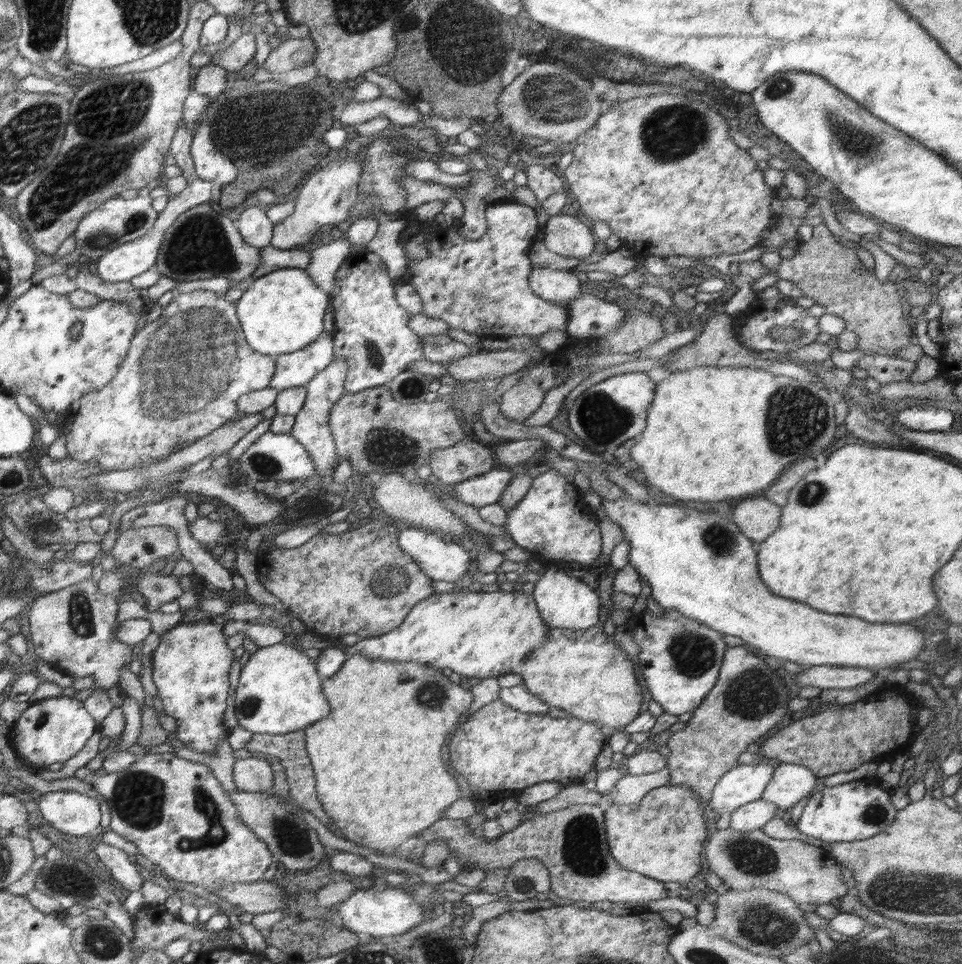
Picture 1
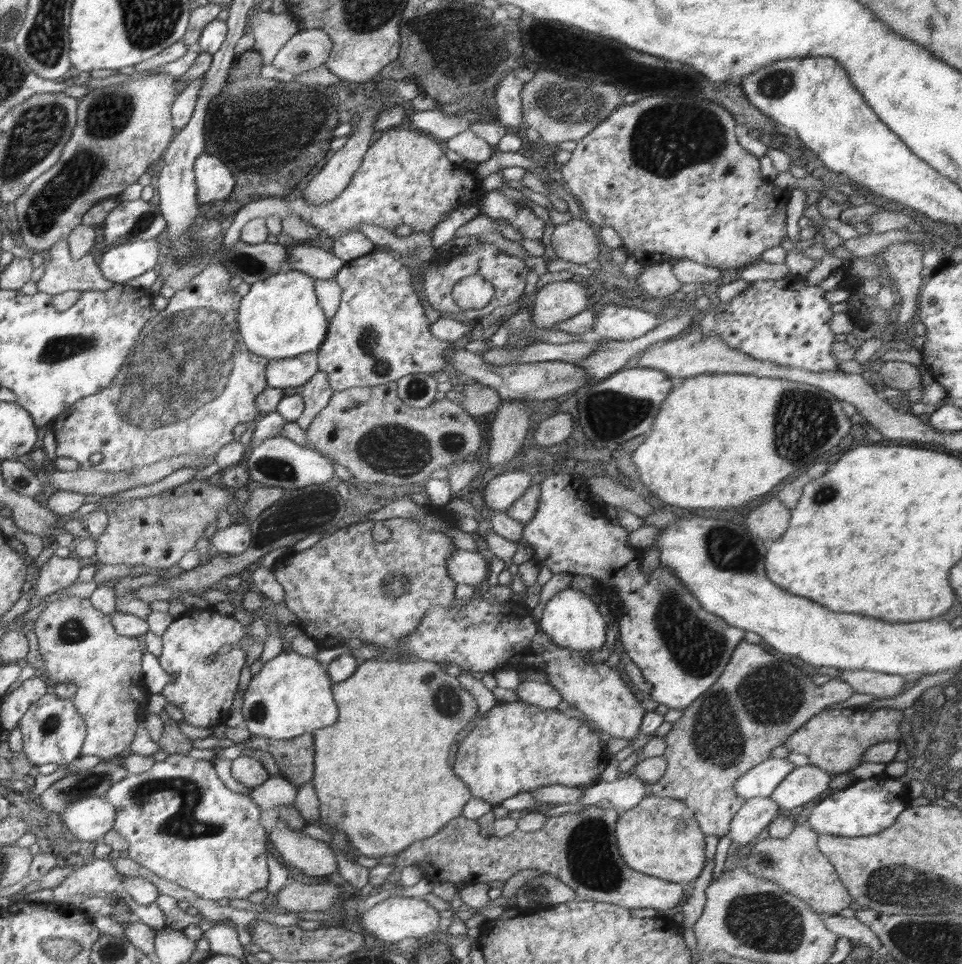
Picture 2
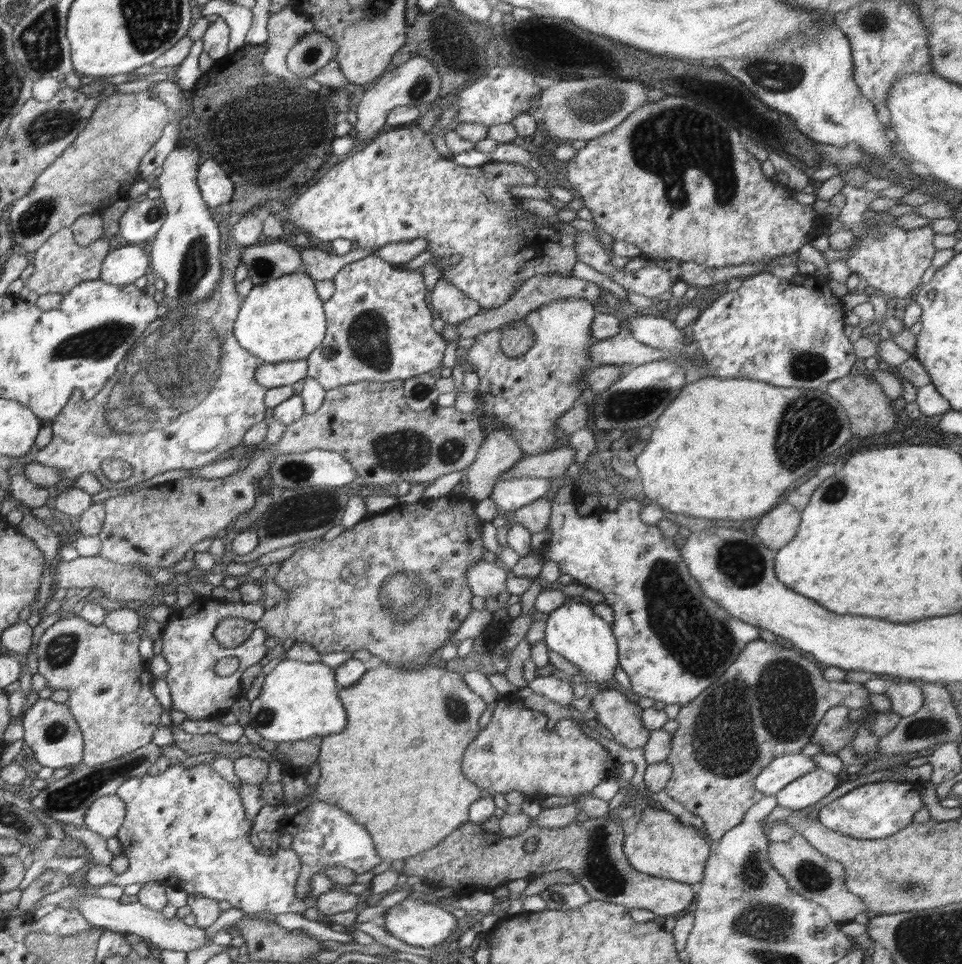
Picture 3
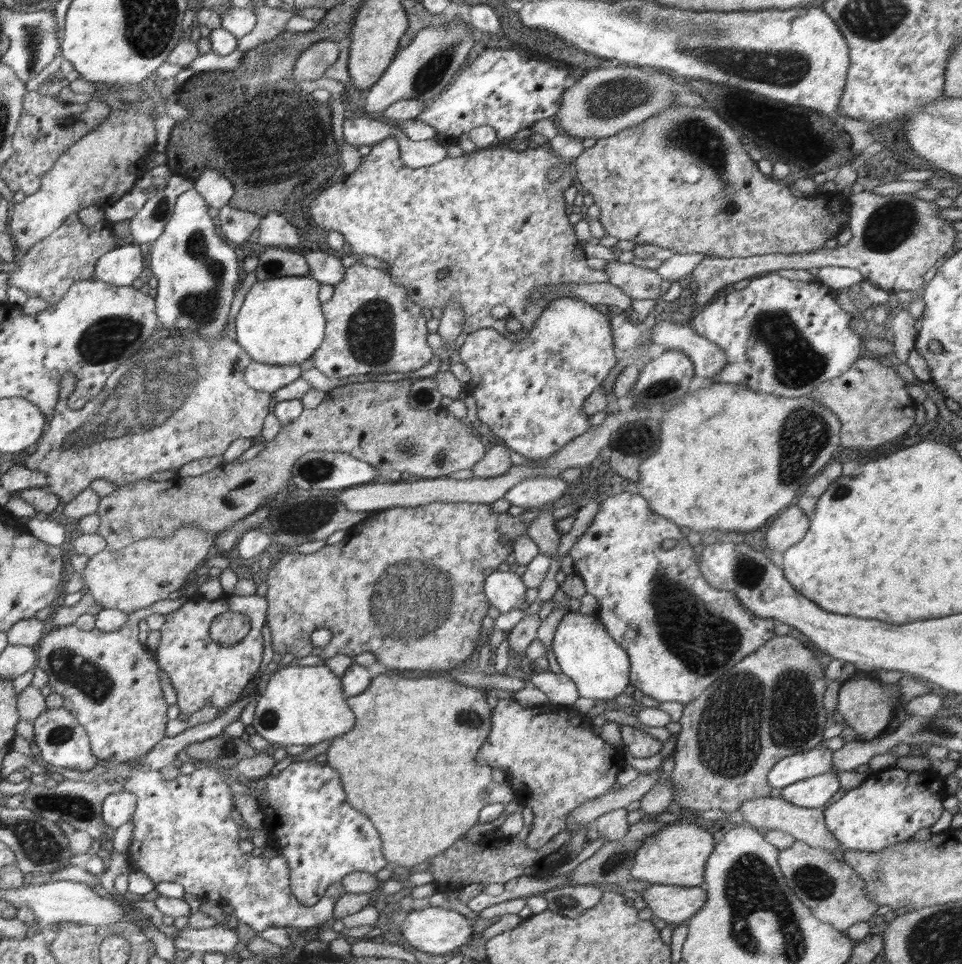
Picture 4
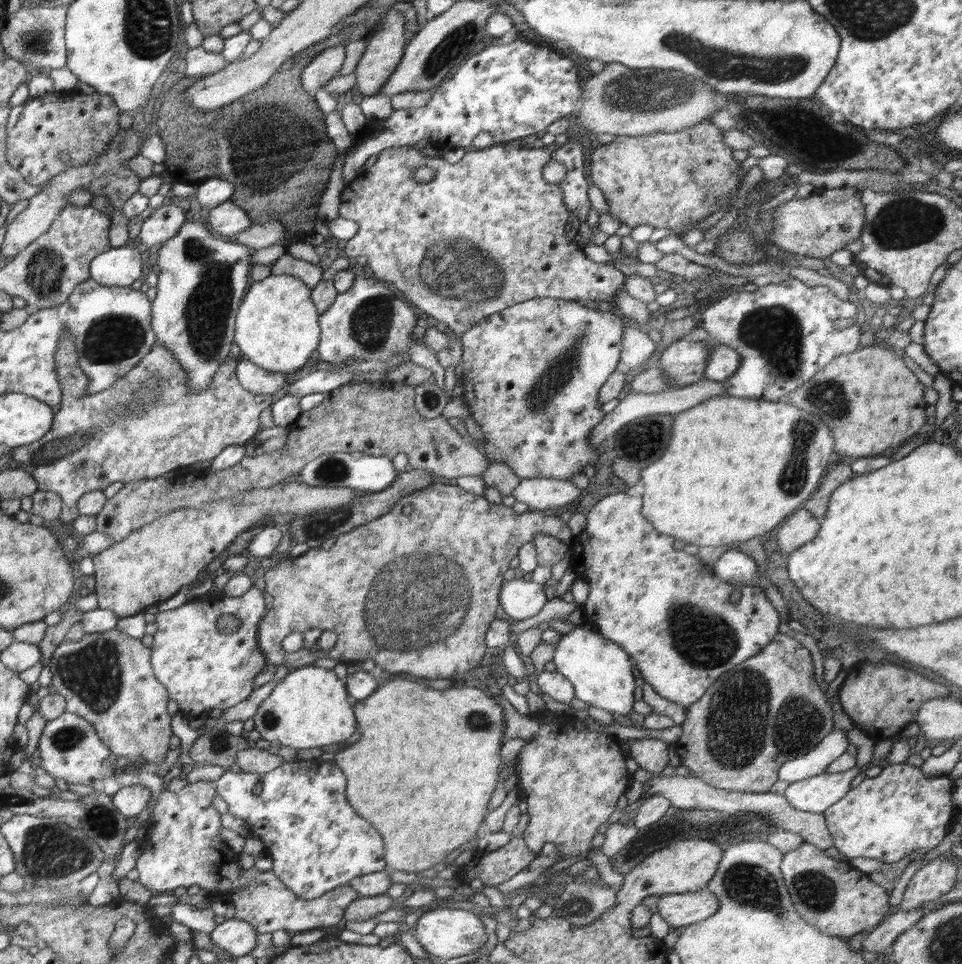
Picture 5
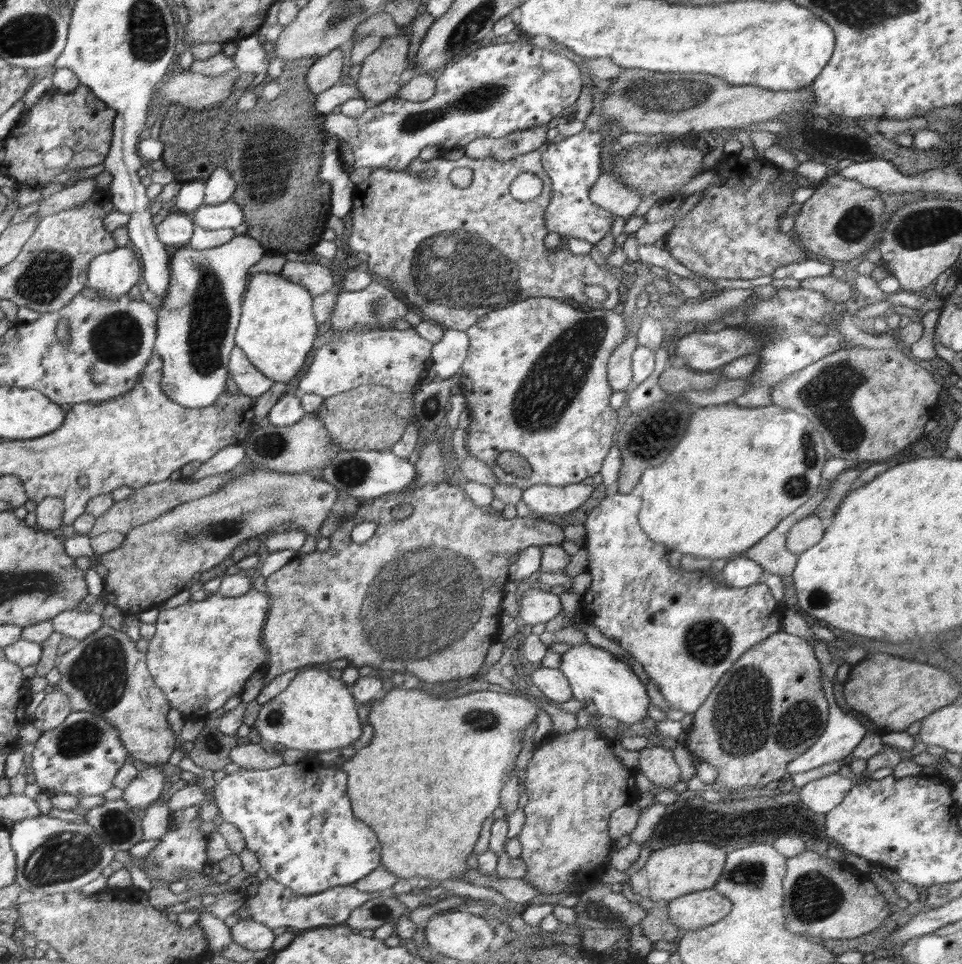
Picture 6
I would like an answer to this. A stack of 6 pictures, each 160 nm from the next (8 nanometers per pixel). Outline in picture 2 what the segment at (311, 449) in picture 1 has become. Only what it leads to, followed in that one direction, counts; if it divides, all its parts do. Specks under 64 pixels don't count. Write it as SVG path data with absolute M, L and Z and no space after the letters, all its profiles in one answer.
M318 372L310 382L300 388L300 394L305 401L305 410L295 422L302 428L308 430L314 417L329 403L334 391L328 384L326 372Z

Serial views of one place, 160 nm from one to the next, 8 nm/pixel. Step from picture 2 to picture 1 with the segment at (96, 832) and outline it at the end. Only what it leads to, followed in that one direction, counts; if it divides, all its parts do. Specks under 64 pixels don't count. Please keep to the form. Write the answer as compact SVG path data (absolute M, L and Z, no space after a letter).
M56 790L37 795L36 798L43 818L71 839L92 835L100 825L99 802L90 796Z

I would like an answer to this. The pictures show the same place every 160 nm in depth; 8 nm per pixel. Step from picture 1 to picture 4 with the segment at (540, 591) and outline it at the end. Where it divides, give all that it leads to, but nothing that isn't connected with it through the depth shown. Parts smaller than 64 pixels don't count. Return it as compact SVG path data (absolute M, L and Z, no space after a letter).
M568 610L556 627L552 648L562 672L576 684L580 697L610 704L628 686L629 653L616 644L596 616Z

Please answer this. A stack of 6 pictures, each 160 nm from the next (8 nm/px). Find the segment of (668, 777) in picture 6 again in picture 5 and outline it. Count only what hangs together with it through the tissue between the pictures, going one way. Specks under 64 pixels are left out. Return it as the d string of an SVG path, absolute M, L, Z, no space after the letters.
M644 739L634 740L628 751L635 767L644 768L652 774L660 774L670 762L669 747L662 740Z

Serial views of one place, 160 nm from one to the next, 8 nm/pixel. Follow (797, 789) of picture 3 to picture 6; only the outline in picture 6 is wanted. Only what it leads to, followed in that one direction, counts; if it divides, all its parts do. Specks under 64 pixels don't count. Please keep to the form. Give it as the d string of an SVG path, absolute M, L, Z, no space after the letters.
M839 772L830 774L799 788L799 800L812 812L826 814L842 802L852 786L850 778L844 778Z

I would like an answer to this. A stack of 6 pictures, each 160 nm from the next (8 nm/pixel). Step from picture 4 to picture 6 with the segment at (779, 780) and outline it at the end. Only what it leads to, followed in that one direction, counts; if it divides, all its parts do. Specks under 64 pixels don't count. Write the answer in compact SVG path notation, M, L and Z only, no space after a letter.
M830 680L822 681L822 689L824 689L824 695L830 704L829 708L829 718L826 724L826 729L818 741L806 751L805 754L794 758L790 764L787 766L786 779L790 775L802 774L803 772L808 772L809 770L814 770L823 766L824 764L829 764L830 762L838 762L853 752L853 750L860 744L864 736L866 735L866 728L854 717L845 714L842 709L837 705L836 698L833 693L832 684L829 683Z

